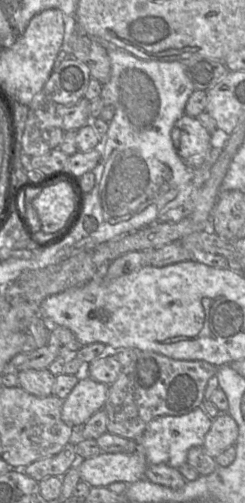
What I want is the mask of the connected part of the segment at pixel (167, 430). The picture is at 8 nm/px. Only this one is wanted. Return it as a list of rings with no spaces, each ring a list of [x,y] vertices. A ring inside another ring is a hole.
[[[198,407],[185,415],[163,415],[153,418],[147,425],[141,437],[136,440],[135,452],[126,453],[101,453],[90,459],[80,459],[77,466],[81,481],[90,487],[107,487],[115,482],[132,484],[145,478],[148,465],[166,464],[178,469],[187,464],[188,451],[195,446],[203,446],[205,436],[210,430],[213,419]]]

